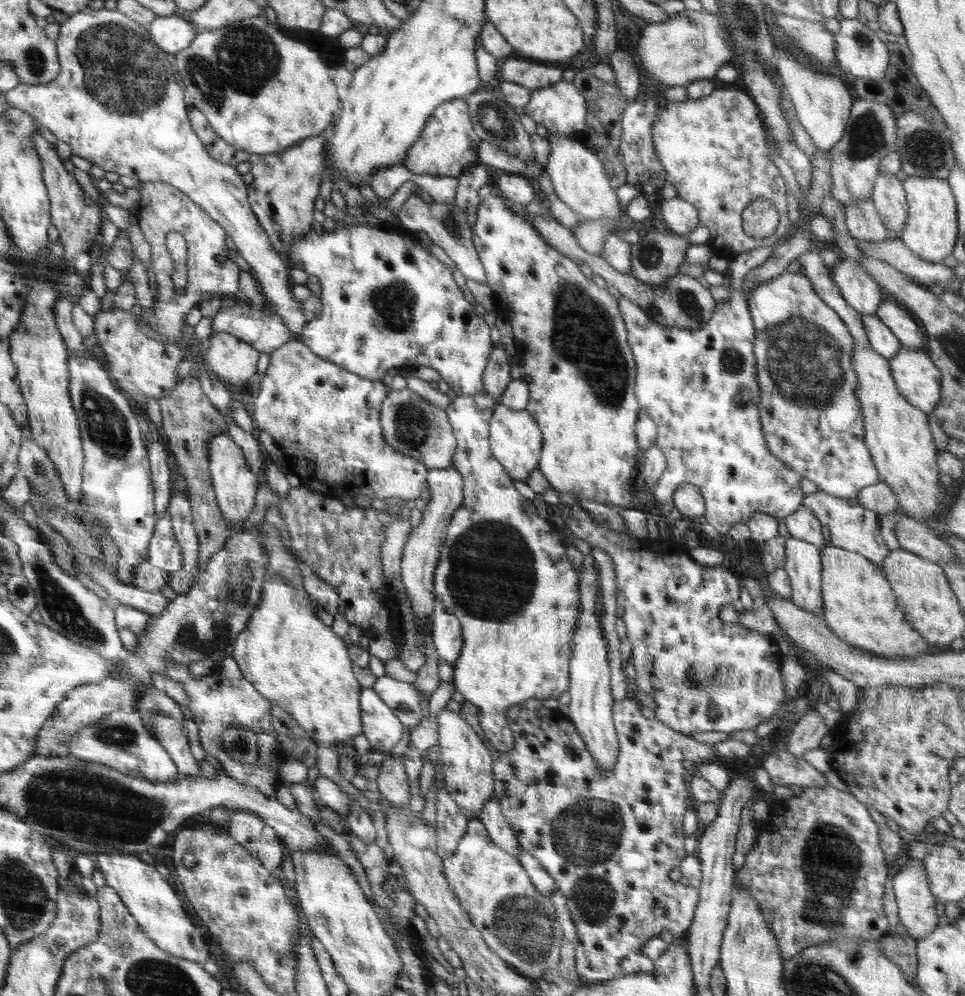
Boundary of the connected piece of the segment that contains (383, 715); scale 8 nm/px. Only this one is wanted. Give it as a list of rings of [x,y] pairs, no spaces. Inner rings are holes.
[[[372,688],[360,691],[359,702],[364,738],[375,755],[386,755],[400,742],[404,725]]]

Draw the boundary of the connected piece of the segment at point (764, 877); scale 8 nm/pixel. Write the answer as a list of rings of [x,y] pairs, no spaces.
[[[830,783],[826,784],[824,788],[820,788],[820,786],[812,786],[812,788],[810,786],[802,786],[802,789],[803,792],[799,796],[794,795],[788,799],[779,796],[777,802],[771,805],[771,814],[768,822],[764,822],[762,826],[758,827],[758,840],[748,852],[746,863],[740,870],[736,870],[736,876],[734,876],[734,886],[746,887],[758,902],[759,908],[762,910],[762,915],[770,923],[770,931],[778,939],[778,951],[780,951],[780,956],[784,959],[796,956],[804,948],[810,948],[810,946],[816,946],[816,944],[834,942],[839,937],[846,939],[879,940],[887,933],[888,926],[890,926],[883,910],[884,886],[888,877],[887,861],[885,853],[879,846],[879,826],[870,817],[867,806],[862,804],[851,793],[839,790]]]

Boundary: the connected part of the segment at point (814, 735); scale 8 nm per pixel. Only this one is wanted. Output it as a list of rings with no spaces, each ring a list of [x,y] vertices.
[[[815,709],[802,714],[790,734],[787,751],[796,758],[802,758],[804,752],[819,748],[820,740],[829,732],[824,716]]]

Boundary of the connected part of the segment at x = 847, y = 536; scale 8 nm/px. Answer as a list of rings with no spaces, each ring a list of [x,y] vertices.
[[[821,491],[805,496],[802,506],[808,507],[810,512],[820,519],[822,526],[826,525],[826,528],[829,528],[831,540],[827,544],[858,553],[875,565],[883,566],[889,550],[881,535],[878,513],[867,510],[860,505],[850,506],[846,499],[840,499]]]

